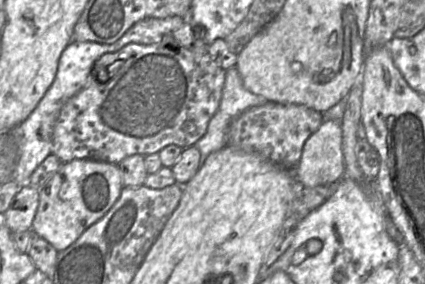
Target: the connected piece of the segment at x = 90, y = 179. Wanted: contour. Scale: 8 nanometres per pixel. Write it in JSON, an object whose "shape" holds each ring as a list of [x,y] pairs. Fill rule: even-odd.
{"shape":[[[92,159],[64,162],[39,189],[39,204],[31,229],[58,252],[64,251],[111,209],[122,189],[121,171],[116,164]]]}

